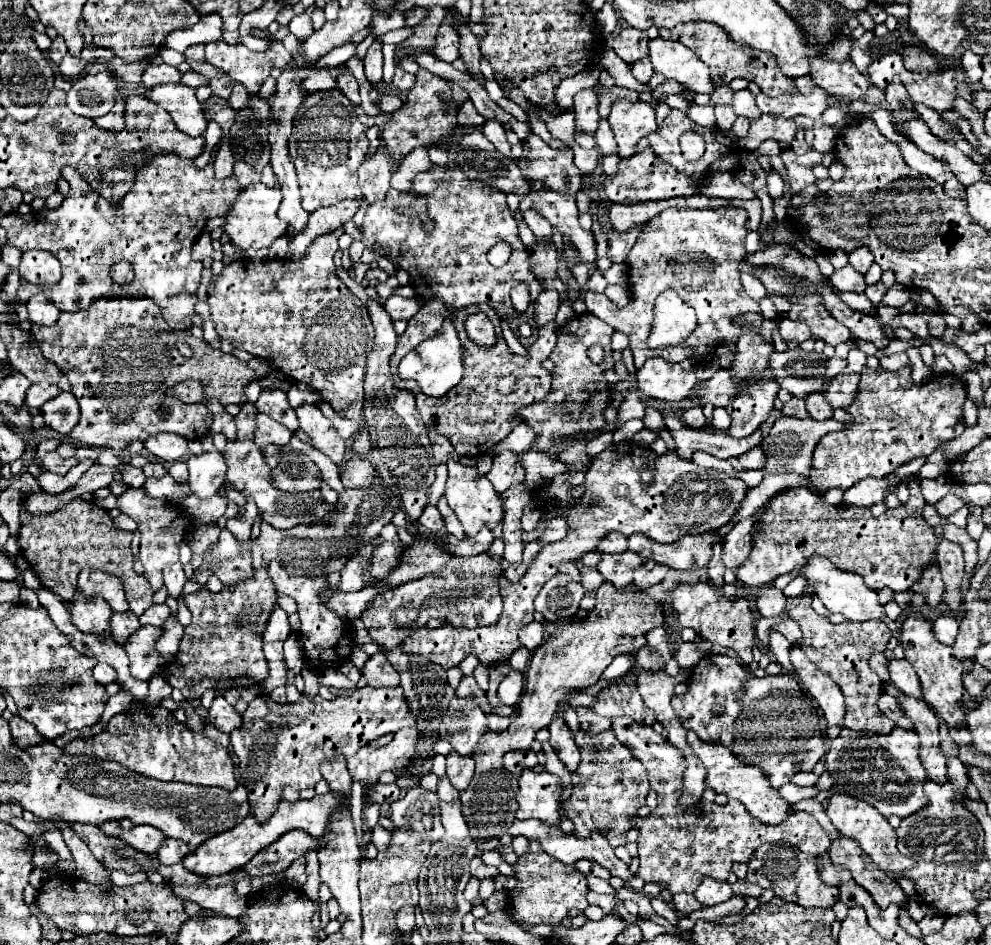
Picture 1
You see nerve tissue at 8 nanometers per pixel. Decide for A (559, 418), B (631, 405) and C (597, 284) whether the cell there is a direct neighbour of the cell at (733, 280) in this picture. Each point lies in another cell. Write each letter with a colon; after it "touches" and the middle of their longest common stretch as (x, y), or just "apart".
A: touches (602, 319)
B: apart
C: touches (594, 291)

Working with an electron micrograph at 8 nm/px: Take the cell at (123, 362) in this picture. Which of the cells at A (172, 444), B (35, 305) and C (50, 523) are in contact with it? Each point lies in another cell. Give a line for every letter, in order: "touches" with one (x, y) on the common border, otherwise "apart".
A: touches (169, 432)
B: touches (47, 325)
C: apart

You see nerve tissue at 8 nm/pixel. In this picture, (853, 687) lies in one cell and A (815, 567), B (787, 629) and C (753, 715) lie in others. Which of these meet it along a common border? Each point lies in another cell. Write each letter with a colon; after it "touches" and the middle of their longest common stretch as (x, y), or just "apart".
A: touches (863, 621)
B: touches (799, 628)
C: apart

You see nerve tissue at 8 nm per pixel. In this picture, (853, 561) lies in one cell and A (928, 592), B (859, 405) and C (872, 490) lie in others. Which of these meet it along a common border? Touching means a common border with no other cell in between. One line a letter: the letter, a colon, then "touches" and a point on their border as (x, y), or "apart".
A: touches (921, 573)
B: touches (813, 491)
C: touches (856, 505)

